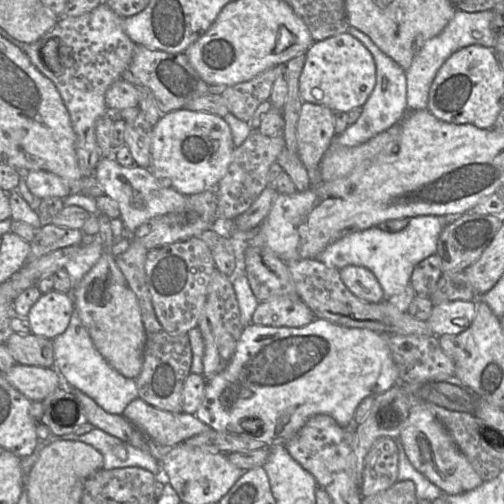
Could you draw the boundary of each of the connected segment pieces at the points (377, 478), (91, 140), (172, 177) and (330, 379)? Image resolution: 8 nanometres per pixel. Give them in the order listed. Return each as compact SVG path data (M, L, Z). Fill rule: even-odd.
M378 438L364 458L361 497L367 497L388 489L397 482L398 449L395 439Z
M102 1L95 9L77 17L58 17L55 26L38 41L26 44L24 53L41 74L53 82L65 107L67 108L73 130L76 134L76 155L83 177L94 176L95 168L101 158L95 136L96 121L108 113L105 103L105 93L111 84L121 79L122 73L130 65L136 44L127 36L123 29L124 17L117 15ZM57 38L59 41L60 72L51 71L43 62L40 52L47 41Z
M180 108L162 115L152 127L150 172L159 180L168 180L170 185L184 196L206 190L214 190L225 175L235 149L229 125L215 114Z
M315 318L311 323L299 328L290 327L269 327L256 324L248 324L243 328L239 341L237 343L235 353L229 365L220 373L211 379L206 380L205 397L195 416L208 425L211 429L220 432L228 432L233 434L246 434L242 427L244 420L260 419L263 421L263 427L258 440L262 440L267 446L274 443L285 443L293 438L296 433L305 425L305 423L313 416L318 414L326 414L331 416L341 427L346 427L354 421L354 414L359 403L368 396L376 396L399 383L399 370L393 360L389 345L388 336L385 332L376 332L365 328L349 328L333 324L324 319Z

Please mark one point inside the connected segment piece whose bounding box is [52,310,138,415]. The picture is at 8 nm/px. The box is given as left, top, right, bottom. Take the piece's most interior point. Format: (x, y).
(75, 356)

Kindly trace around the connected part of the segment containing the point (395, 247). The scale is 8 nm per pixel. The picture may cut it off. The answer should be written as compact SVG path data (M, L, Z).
M422 215L410 218L408 225L398 232L371 227L350 233L328 245L316 260L338 270L348 265L367 268L377 278L384 292L384 300L387 301L410 283L412 272L419 262L437 253L439 234L447 224L445 216Z

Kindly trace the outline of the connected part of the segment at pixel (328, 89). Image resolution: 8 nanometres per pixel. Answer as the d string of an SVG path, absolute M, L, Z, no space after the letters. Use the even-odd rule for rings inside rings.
M347 32L314 41L305 53L299 78L299 93L303 102L348 113L365 104L375 84L376 65L372 54L362 42Z

